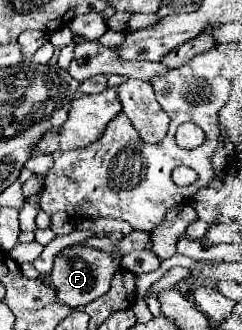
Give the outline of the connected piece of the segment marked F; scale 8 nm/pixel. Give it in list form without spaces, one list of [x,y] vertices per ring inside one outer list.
[[[74,246],[66,250],[68,256],[56,258],[54,268],[50,274],[50,284],[56,290],[56,300],[58,304],[66,304],[70,308],[78,308],[82,304],[88,304],[102,294],[110,290],[114,274],[122,268],[108,252],[100,252],[94,248],[84,248],[84,246]]]

